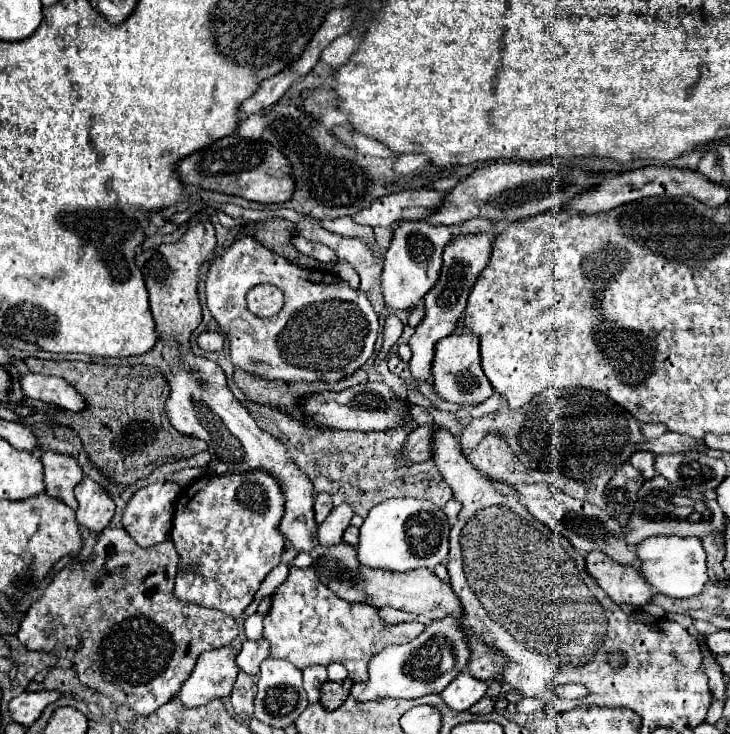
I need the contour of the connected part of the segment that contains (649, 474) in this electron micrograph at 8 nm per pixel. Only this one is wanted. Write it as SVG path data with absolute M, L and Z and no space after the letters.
M635 452L635 456L629 458L629 462L641 472L641 476L645 480L651 480L655 476L655 466L653 466L653 460L655 456L651 452Z

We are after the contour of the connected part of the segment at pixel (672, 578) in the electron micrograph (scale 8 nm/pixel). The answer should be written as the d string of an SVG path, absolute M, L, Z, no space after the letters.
M651 536L639 546L635 546L635 554L641 562L641 576L643 580L653 586L659 594L671 596L671 598L691 598L697 596L707 576L707 554L703 548L701 538L681 538L681 536Z

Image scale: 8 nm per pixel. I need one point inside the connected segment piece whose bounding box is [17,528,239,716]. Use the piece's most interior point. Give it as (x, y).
(113, 615)

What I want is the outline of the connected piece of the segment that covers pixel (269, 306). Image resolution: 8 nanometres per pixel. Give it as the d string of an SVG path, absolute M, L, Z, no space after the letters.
M271 284L253 286L247 292L247 306L255 316L275 316L275 312L283 308L283 292Z

